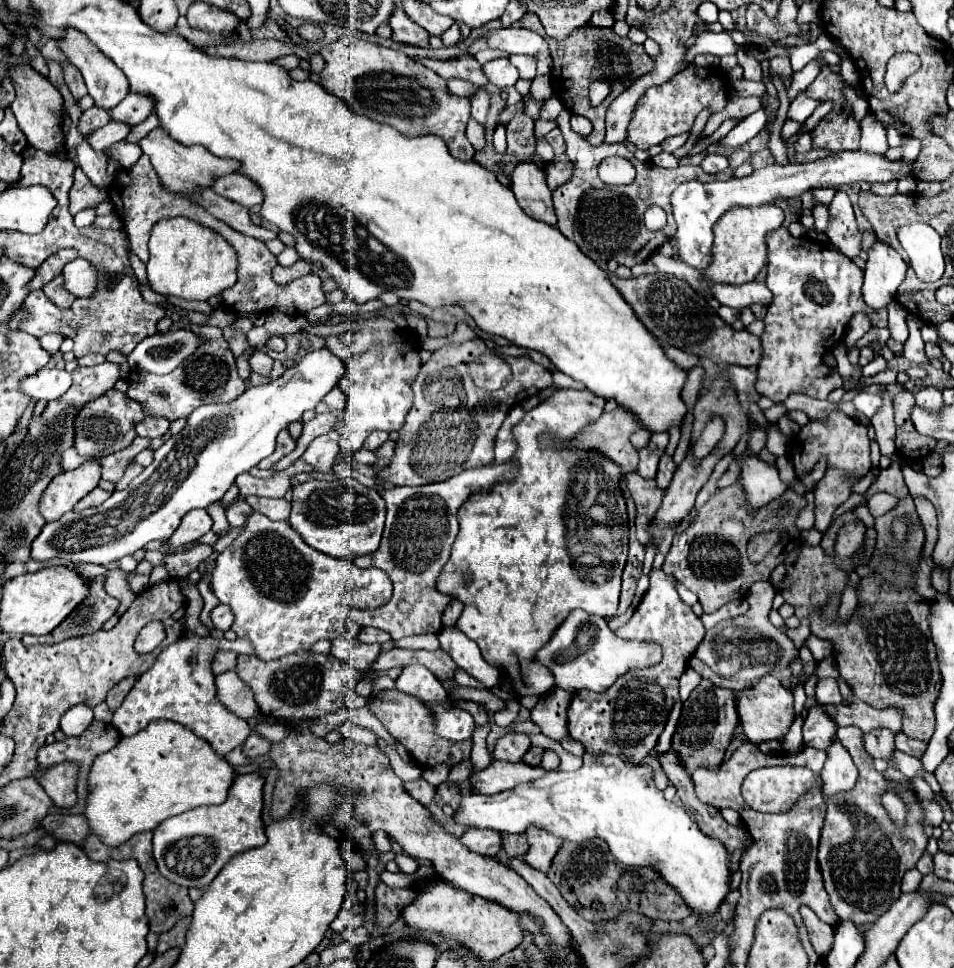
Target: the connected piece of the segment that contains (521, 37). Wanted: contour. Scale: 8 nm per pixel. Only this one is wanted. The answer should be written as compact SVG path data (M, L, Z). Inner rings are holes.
M510 26L486 32L486 42L490 48L500 48L508 54L532 54L538 60L538 74L548 74L552 68L552 60L548 54L546 40L526 28Z

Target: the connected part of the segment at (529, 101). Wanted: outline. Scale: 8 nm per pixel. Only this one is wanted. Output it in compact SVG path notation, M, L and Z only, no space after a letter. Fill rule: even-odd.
M530 94L524 98L524 114L526 116L530 116L534 122L536 120L540 120L540 108L542 108L542 104L544 104L544 100L536 100L536 98L532 98Z

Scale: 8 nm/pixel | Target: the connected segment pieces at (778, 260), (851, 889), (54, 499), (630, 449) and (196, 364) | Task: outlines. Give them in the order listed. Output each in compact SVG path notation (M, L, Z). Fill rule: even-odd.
M781 226L780 230L774 230L766 238L768 242L768 276L766 276L766 286L774 294L772 304L768 306L764 324L766 330L760 336L762 348L764 348L764 358L758 366L758 380L756 380L756 392L760 396L770 398L772 402L780 404L784 402L790 394L806 394L810 398L826 400L828 394L836 388L842 386L842 378L837 370L834 372L829 366L822 364L822 356L838 346L844 340L846 324L854 312L866 312L870 317L873 326L886 327L888 321L887 308L874 312L868 306L864 306L860 286L862 286L862 270L844 254L838 250L830 250L828 246L814 242L808 236L794 238L788 228Z
M876 770L860 772L852 794L840 794L840 798L832 798L832 802L826 800L828 810L818 852L824 886L836 916L860 926L872 926L896 902L902 894L900 882L904 872L916 866L928 842L920 826L908 826L904 834L896 834L896 826L892 826L880 802L886 786L888 780L882 774L878 776Z
M88 460L76 470L62 472L46 486L40 498L40 514L46 522L60 520L66 512L74 508L74 504L84 498L90 490L96 488L96 484L102 478L102 466L100 460Z
M616 408L612 412L604 412L592 426L586 426L576 440L572 442L578 448L604 452L604 456L614 458L622 474L634 472L638 462L638 450L632 446L630 436L642 428L638 418L624 408Z
M188 324L186 328L196 330L196 334L200 334L206 342L204 346L200 346L200 350L196 350L192 358L188 358L188 362L184 362L184 366L178 366L174 372L166 376L144 374L142 370L130 370L130 376L128 376L130 388L126 394L142 402L152 416L166 416L170 420L176 420L180 416L188 418L190 412L202 404L232 402L246 390L246 384L238 378L234 354L230 352L222 334L216 334L216 330L220 328L196 326L196 324Z

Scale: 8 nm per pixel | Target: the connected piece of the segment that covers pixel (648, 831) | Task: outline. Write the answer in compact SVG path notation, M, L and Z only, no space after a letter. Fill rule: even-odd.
M584 754L582 768L574 772L552 770L536 782L516 786L514 790L494 796L472 794L464 796L456 810L456 820L468 826L492 828L498 832L524 832L530 824L536 824L564 840L584 842L590 838L602 838L608 842L610 852L626 866L652 866L660 876L672 884L684 900L698 914L712 914L730 892L730 854L724 845L714 838L703 835L694 819L683 807L670 804L664 794L654 786L652 770L648 764L634 764L612 754Z

